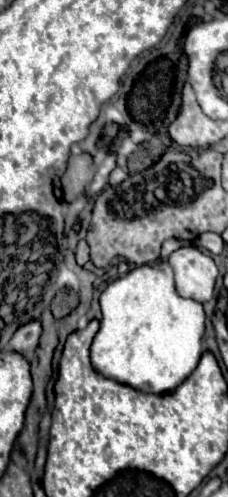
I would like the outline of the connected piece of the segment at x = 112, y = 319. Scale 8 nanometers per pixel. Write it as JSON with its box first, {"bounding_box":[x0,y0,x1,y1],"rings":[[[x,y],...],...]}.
{"bounding_box":[90,260,206,394],"rings":[[[158,260],[152,264],[136,266],[128,274],[110,282],[100,294],[100,308],[100,330],[96,332],[90,346],[90,360],[98,374],[104,374],[106,378],[112,378],[114,382],[120,382],[124,386],[132,386],[134,390],[158,394],[178,388],[198,366],[198,360],[202,356],[200,338],[204,334],[206,314],[200,302],[178,296],[174,288],[174,274],[168,262]]]}

